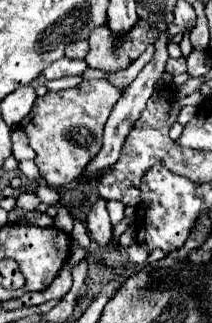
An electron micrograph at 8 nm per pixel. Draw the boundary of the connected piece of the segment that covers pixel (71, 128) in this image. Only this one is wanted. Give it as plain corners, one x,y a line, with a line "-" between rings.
82,80
80,86
48,92
36,100
34,112
20,124
36,150
36,166
48,186
64,186
76,180
86,164
102,148
104,124
122,92
108,80

